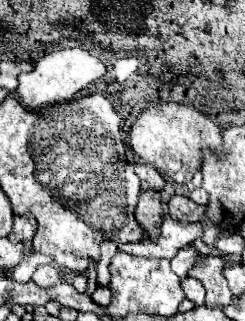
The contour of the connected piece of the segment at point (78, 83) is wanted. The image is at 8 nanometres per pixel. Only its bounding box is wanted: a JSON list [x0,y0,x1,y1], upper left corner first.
[16,48,106,110]

